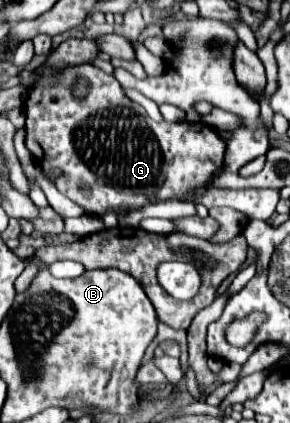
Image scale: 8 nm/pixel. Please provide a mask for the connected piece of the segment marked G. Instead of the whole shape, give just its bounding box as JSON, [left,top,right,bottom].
[25,63,225,215]

